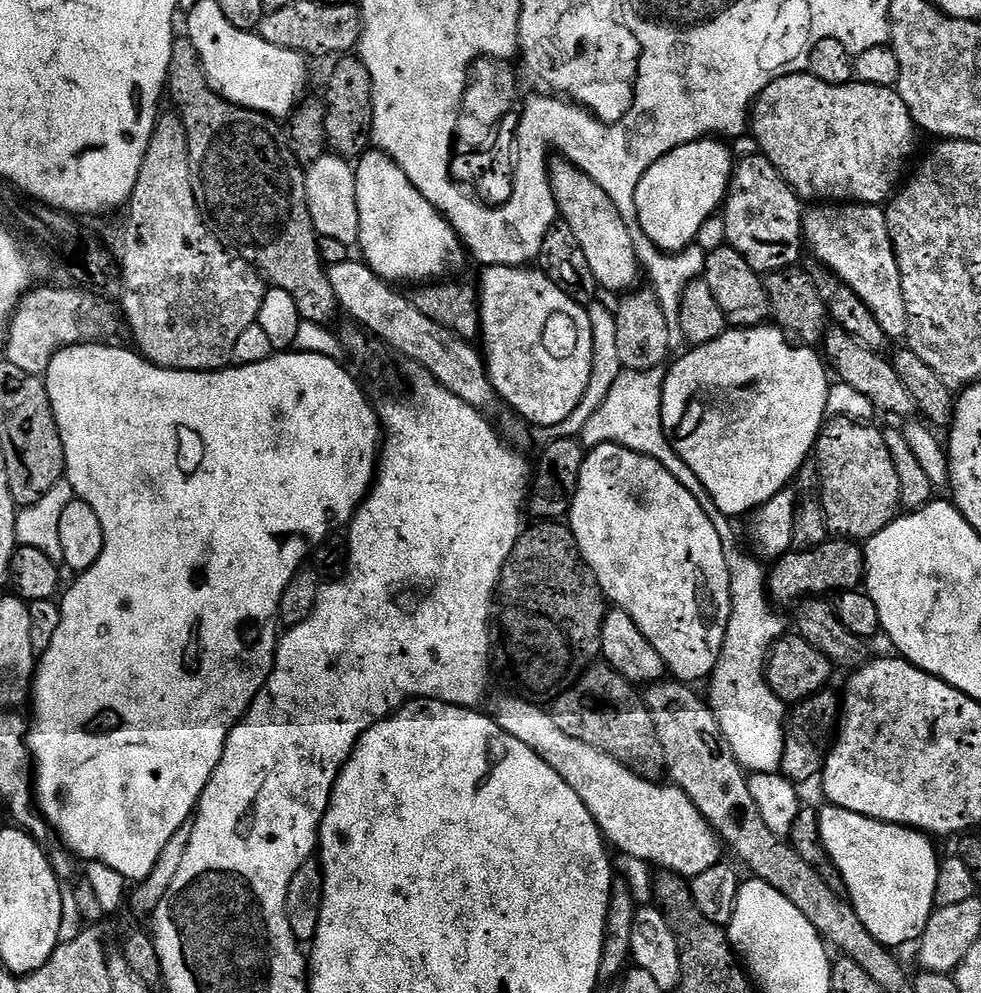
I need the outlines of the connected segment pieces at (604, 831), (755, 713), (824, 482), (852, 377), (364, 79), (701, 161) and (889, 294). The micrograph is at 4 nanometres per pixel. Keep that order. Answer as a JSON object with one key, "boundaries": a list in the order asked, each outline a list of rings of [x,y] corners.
{"boundaries":[[[[511,694],[512,696],[500,696],[492,704],[490,709],[490,715],[495,720],[498,727],[502,730],[506,730],[506,734],[510,734],[510,738],[518,738],[518,742],[526,742],[526,746],[530,746],[530,750],[534,750],[538,754],[538,758],[542,758],[542,762],[546,762],[546,766],[550,766],[550,770],[554,770],[554,774],[558,774],[558,778],[562,778],[562,782],[566,782],[566,786],[570,786],[570,790],[574,790],[574,794],[578,794],[578,798],[582,798],[582,802],[586,806],[586,810],[590,810],[590,814],[594,818],[594,822],[600,827],[600,834],[604,837],[605,841],[617,853],[624,853],[626,855],[632,855],[634,858],[642,859],[649,866],[655,866],[657,869],[665,872],[673,872],[679,876],[685,878],[691,878],[702,874],[705,870],[710,870],[710,866],[721,863],[722,856],[720,856],[720,848],[722,852],[722,841],[719,836],[716,835],[716,831],[712,829],[706,822],[706,818],[702,818],[702,814],[698,810],[698,806],[694,806],[694,802],[690,802],[690,798],[685,794],[681,788],[675,786],[667,786],[663,788],[662,785],[656,784],[660,782],[653,782],[651,779],[645,778],[633,772],[631,768],[628,768],[622,762],[618,762],[610,754],[606,754],[602,750],[598,750],[594,746],[586,746],[586,742],[578,742],[578,738],[570,738],[570,734],[565,734],[562,729],[554,722],[551,711],[545,710],[544,712],[539,703],[533,702],[531,699],[525,698],[520,694]]],[[[600,303],[587,305],[592,355],[586,394],[582,394],[582,402],[578,402],[574,414],[570,414],[570,418],[558,426],[559,435],[575,437],[578,434],[580,443],[588,450],[600,444],[617,444],[654,458],[656,463],[666,466],[672,477],[686,486],[694,498],[698,498],[698,506],[702,506],[710,522],[714,522],[714,530],[718,530],[718,538],[722,538],[722,550],[726,554],[726,566],[732,579],[732,613],[716,669],[712,671],[707,685],[706,699],[734,758],[745,773],[779,773],[784,749],[786,705],[778,698],[778,694],[774,694],[774,690],[770,690],[768,680],[764,677],[764,665],[772,645],[785,635],[786,628],[783,618],[772,612],[774,604],[768,595],[765,565],[756,556],[747,551],[744,553],[736,545],[736,528],[732,525],[735,523],[729,516],[722,514],[718,506],[714,506],[714,498],[710,498],[706,486],[698,482],[698,474],[694,474],[694,470],[690,470],[690,466],[678,458],[674,446],[670,446],[662,426],[665,369],[659,367],[641,372],[625,370],[622,358],[618,358],[618,322],[615,311]]],[[[844,416],[837,420],[829,419],[816,439],[814,459],[820,470],[820,501],[824,503],[829,533],[840,538],[866,542],[896,519],[900,508],[898,473],[894,471],[894,458],[890,458],[890,450],[886,450],[884,434],[879,427],[871,428],[868,424],[847,420]]],[[[835,326],[829,327],[825,331],[822,352],[830,365],[831,371],[835,375],[836,372],[840,375],[841,382],[849,384],[858,395],[865,396],[878,411],[889,412],[892,416],[908,416],[904,418],[912,418],[917,415],[914,398],[910,398],[905,384],[899,380],[898,374],[894,374],[891,359],[862,346],[862,342],[850,338],[850,334],[846,334],[846,330]]],[[[345,54],[335,61],[324,88],[324,128],[327,147],[335,155],[352,162],[369,151],[372,144],[372,79],[355,55]]],[[[716,138],[695,140],[686,146],[678,146],[670,154],[666,154],[638,182],[638,190],[634,201],[634,211],[638,214],[641,228],[664,252],[680,252],[695,241],[698,230],[706,218],[717,215],[728,195],[728,183],[732,180],[734,157],[727,143]]],[[[816,202],[809,208],[804,212],[804,239],[807,247],[816,251],[815,259],[870,306],[870,314],[878,318],[878,326],[886,330],[889,341],[903,341],[908,335],[908,311],[885,209],[851,202]]]]}

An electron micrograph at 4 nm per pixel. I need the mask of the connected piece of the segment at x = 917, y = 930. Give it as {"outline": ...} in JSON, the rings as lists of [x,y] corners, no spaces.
{"outline":[[[824,806],[819,809],[819,813],[820,837],[824,849],[828,851],[828,856],[846,882],[847,899],[858,918],[862,918],[862,926],[866,926],[866,930],[874,934],[878,943],[889,950],[897,950],[896,948],[911,940],[912,943],[919,941],[936,908],[941,857],[936,856],[936,848],[932,845],[933,837],[916,828],[904,828],[900,824],[887,824],[881,820],[866,818],[862,814],[854,814],[854,810]]]}

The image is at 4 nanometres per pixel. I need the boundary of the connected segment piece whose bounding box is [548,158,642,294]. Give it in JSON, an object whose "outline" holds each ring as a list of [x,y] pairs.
{"outline":[[[563,158],[553,159],[549,163],[548,177],[559,219],[570,226],[578,245],[586,254],[587,264],[599,287],[604,292],[627,293],[635,285],[632,283],[635,282],[636,275],[641,275],[642,269],[634,252],[633,239],[622,222],[618,206],[610,202],[610,194],[606,194],[606,190],[602,190],[602,186],[598,186],[594,178]]]}

